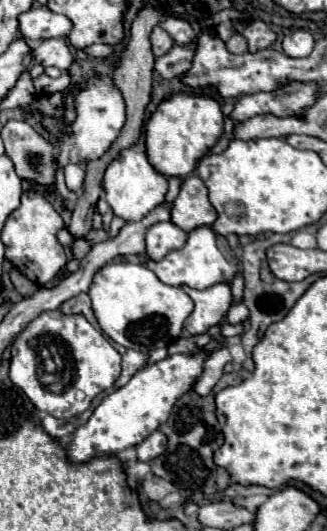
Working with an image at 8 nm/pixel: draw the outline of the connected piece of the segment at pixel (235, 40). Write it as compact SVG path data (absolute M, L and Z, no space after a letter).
M241 33L231 35L227 41L227 51L229 53L245 53L247 51L247 39Z

